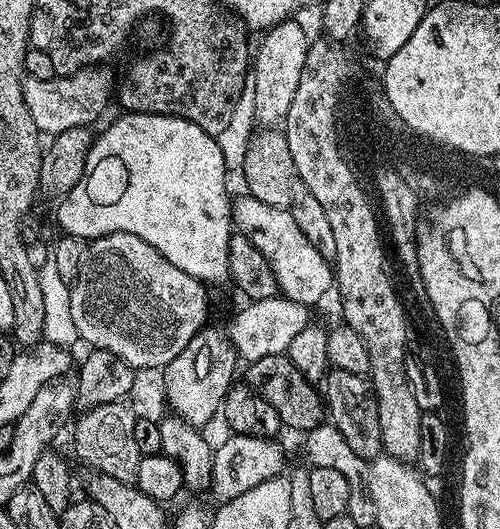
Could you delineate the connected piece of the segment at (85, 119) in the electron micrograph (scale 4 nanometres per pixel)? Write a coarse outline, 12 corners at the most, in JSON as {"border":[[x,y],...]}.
{"border":[[101,67],[22,80],[37,132],[92,126],[115,93]]}

